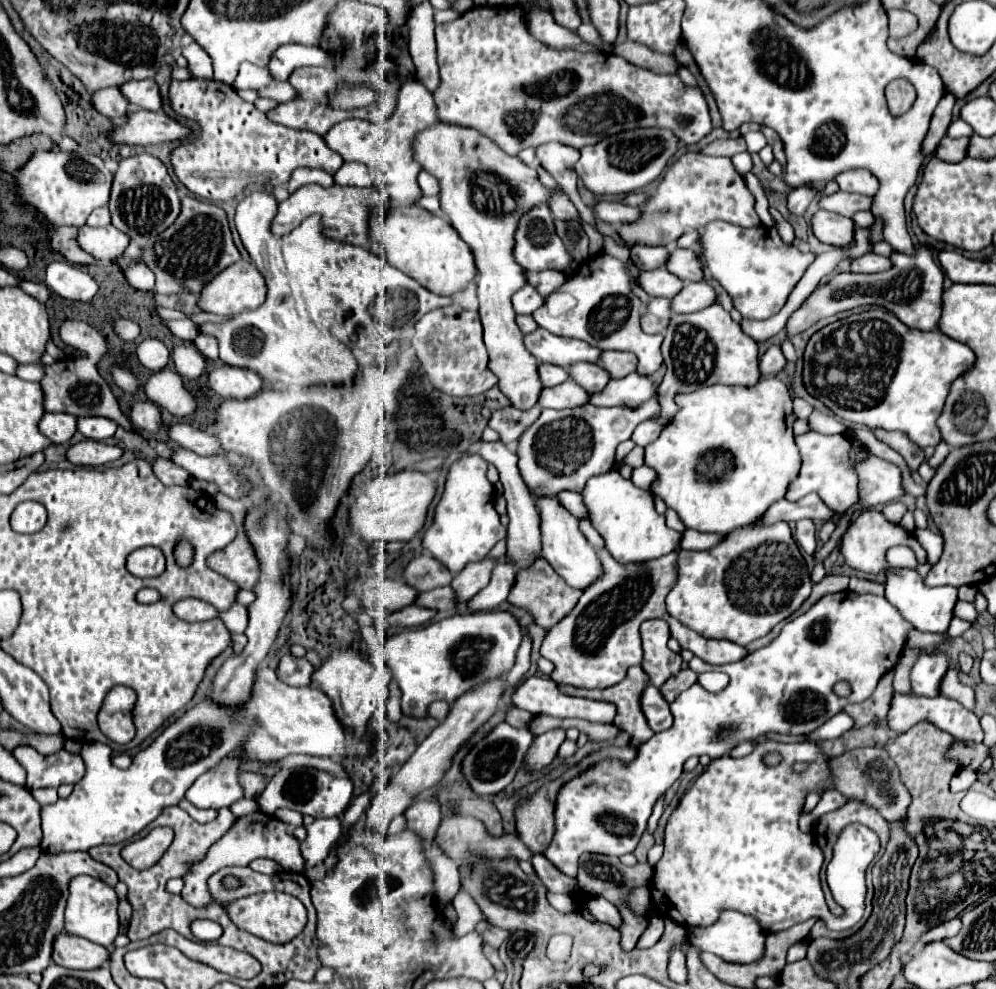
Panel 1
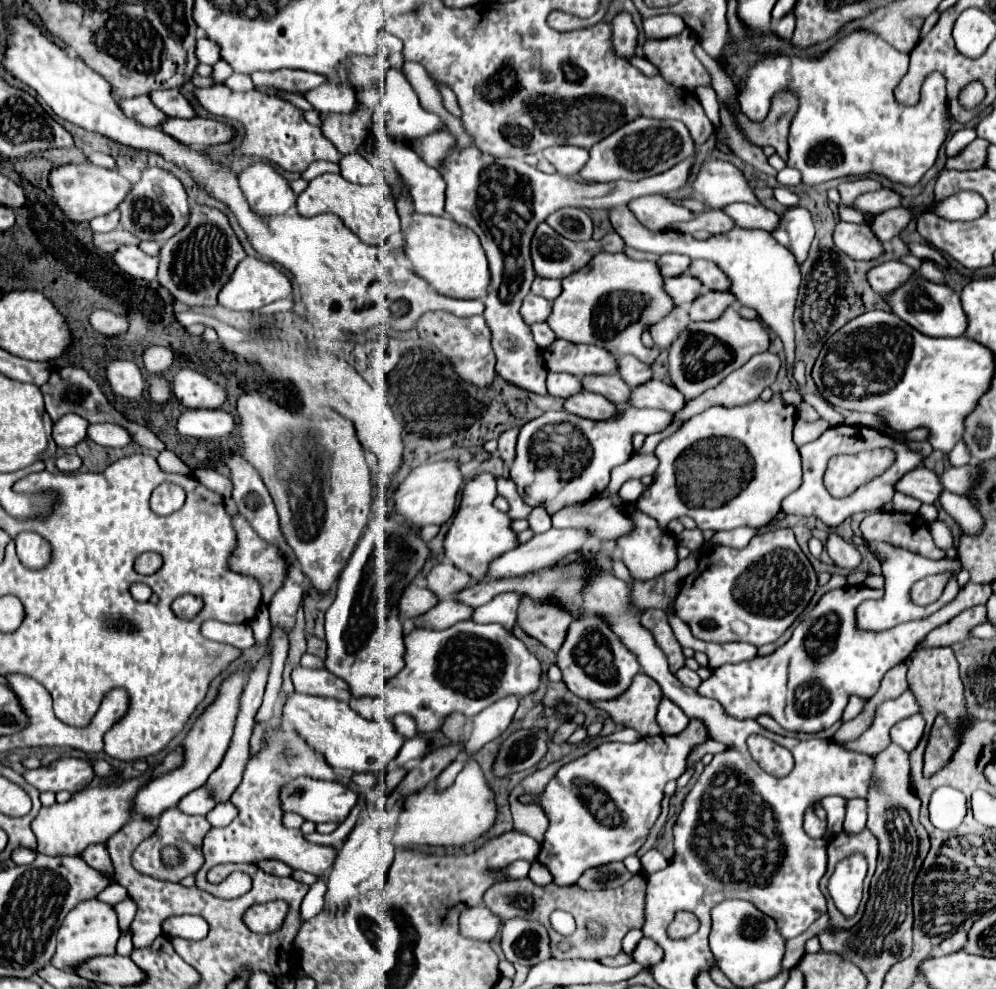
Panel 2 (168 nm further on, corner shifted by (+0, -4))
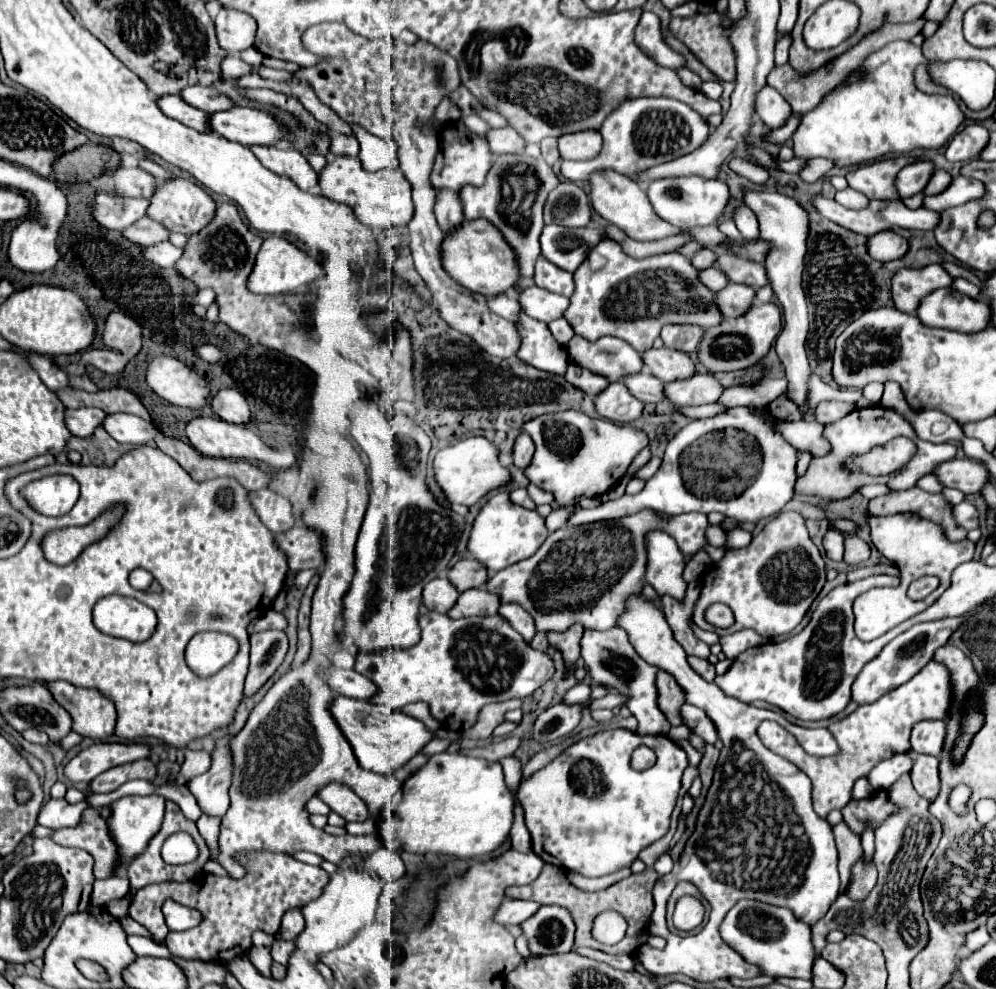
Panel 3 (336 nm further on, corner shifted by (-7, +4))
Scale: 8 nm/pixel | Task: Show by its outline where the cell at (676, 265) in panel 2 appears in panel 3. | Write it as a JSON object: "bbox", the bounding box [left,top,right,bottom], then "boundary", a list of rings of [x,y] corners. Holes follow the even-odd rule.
{"bbox":[690,250,716,270],"boundary":[[[696,250],[696,252],[690,256],[690,262],[692,262],[692,266],[694,266],[696,270],[714,266],[714,260],[716,260],[716,254],[710,252],[710,250]]]}

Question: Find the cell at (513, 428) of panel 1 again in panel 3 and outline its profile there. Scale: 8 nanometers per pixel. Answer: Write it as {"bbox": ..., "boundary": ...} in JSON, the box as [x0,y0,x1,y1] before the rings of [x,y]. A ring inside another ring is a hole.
{"bbox":[512,432,534,468],"boundary":[[[522,432],[516,442],[514,442],[514,450],[512,450],[512,456],[514,456],[514,464],[518,468],[526,468],[530,464],[530,458],[534,454],[534,442],[530,440],[530,436],[526,432]]]}

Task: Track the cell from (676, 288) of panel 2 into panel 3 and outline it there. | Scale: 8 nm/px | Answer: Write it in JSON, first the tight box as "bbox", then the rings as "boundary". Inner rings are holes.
{"bbox":[698,266,728,292],"boundary":[[[710,266],[710,268],[700,270],[700,272],[698,272],[698,278],[700,278],[700,282],[702,282],[708,290],[712,290],[712,292],[718,292],[720,288],[724,288],[724,286],[728,284],[726,276],[724,276],[722,270],[718,270],[716,266]]]}

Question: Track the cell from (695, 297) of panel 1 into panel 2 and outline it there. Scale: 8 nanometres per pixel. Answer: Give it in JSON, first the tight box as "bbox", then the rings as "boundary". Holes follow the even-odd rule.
{"bbox":[689,292,735,322],"boundary":[[[705,292],[701,294],[691,310],[689,310],[689,316],[693,322],[701,322],[701,320],[717,320],[731,304],[735,304],[735,296],[731,292]]]}

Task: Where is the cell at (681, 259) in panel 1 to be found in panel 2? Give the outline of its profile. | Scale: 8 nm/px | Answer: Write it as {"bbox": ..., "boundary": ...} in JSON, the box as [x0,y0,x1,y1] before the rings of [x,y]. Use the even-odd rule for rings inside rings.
{"bbox":[689,260,729,290],"boundary":[[[693,260],[689,274],[699,278],[707,290],[729,290],[729,278],[709,260]]]}

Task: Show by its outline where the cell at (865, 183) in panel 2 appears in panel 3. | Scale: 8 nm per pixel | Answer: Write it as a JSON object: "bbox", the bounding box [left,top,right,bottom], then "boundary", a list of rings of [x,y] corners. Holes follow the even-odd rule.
{"bbox":[846,156,912,198],"boundary":[[[906,156],[898,158],[886,158],[878,160],[866,166],[860,166],[856,170],[850,170],[846,174],[848,186],[862,192],[866,198],[898,198],[894,192],[894,176],[910,164],[912,160]]]}

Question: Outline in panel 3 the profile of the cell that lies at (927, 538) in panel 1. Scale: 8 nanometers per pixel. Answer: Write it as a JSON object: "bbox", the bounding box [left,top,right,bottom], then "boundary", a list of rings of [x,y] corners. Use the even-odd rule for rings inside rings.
{"bbox":[952,502,978,532],"boundary":[[[960,502],[958,506],[954,506],[952,514],[954,514],[956,524],[958,524],[960,528],[964,528],[966,532],[978,528],[978,512],[976,512],[976,508],[974,508],[972,504],[968,504],[968,502]]]}

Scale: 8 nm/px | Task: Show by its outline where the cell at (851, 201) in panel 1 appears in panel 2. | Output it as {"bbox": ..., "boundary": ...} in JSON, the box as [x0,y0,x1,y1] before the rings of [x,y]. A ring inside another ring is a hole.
{"bbox":[855,188,903,214],"boundary":[[[881,188],[881,190],[875,190],[871,194],[863,194],[857,198],[855,202],[855,208],[863,210],[863,212],[869,212],[869,214],[881,214],[885,210],[891,210],[891,208],[897,208],[901,204],[903,196],[889,190],[889,188]]]}

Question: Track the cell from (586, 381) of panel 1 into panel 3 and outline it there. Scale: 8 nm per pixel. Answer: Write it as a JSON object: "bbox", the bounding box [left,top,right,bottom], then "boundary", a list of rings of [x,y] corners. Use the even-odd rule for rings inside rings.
{"bbox":[622,372,664,402],"boundary":[[[650,372],[626,374],[622,378],[622,384],[626,384],[628,392],[642,402],[660,402],[664,398],[664,384]]]}

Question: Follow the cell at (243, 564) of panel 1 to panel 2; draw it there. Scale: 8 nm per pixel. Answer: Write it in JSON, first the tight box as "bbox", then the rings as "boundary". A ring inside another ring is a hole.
{"bbox":[231,516,287,604],"boundary":[[[233,516],[233,526],[237,532],[237,548],[231,554],[231,568],[255,576],[263,588],[263,602],[269,604],[273,594],[283,586],[287,578],[287,560],[273,544],[267,544],[257,532],[247,524],[243,516]],[[261,572],[273,572],[269,576],[259,576]]]}

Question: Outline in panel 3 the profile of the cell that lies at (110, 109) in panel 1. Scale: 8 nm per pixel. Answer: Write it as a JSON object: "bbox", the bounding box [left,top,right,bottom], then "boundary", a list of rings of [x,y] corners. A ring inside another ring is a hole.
{"bbox":[158,94,208,132],"boundary":[[[168,94],[168,96],[160,96],[158,98],[158,108],[162,108],[162,112],[168,116],[168,118],[174,118],[190,128],[196,128],[200,132],[208,132],[208,116],[206,112],[202,110],[196,110],[192,106],[188,106],[180,96],[176,94]]]}

